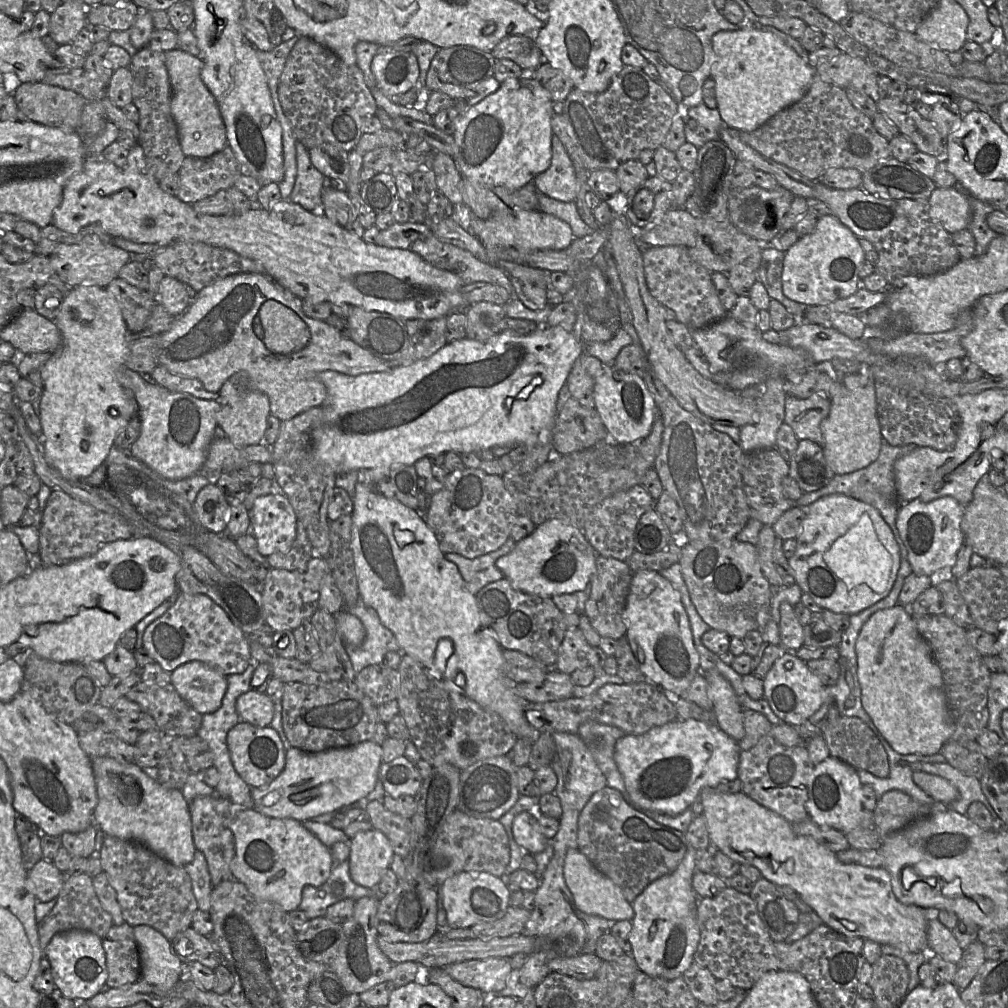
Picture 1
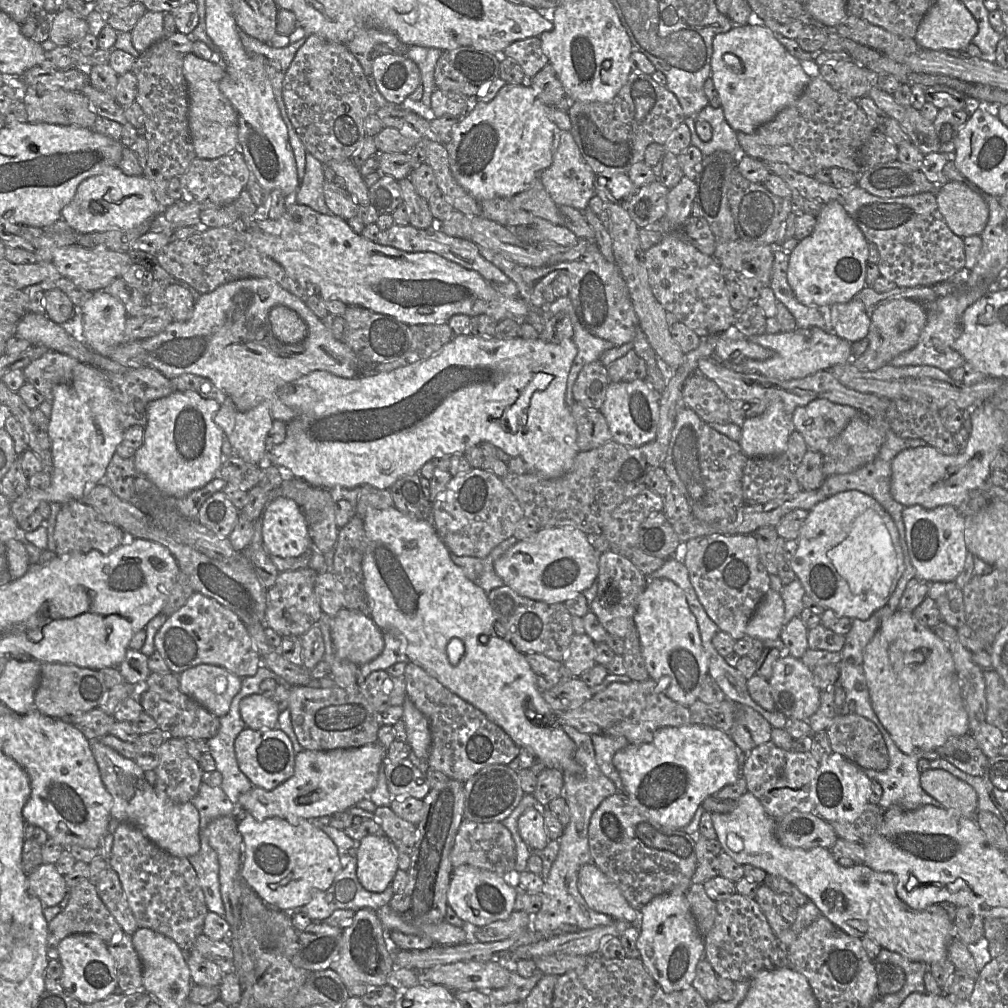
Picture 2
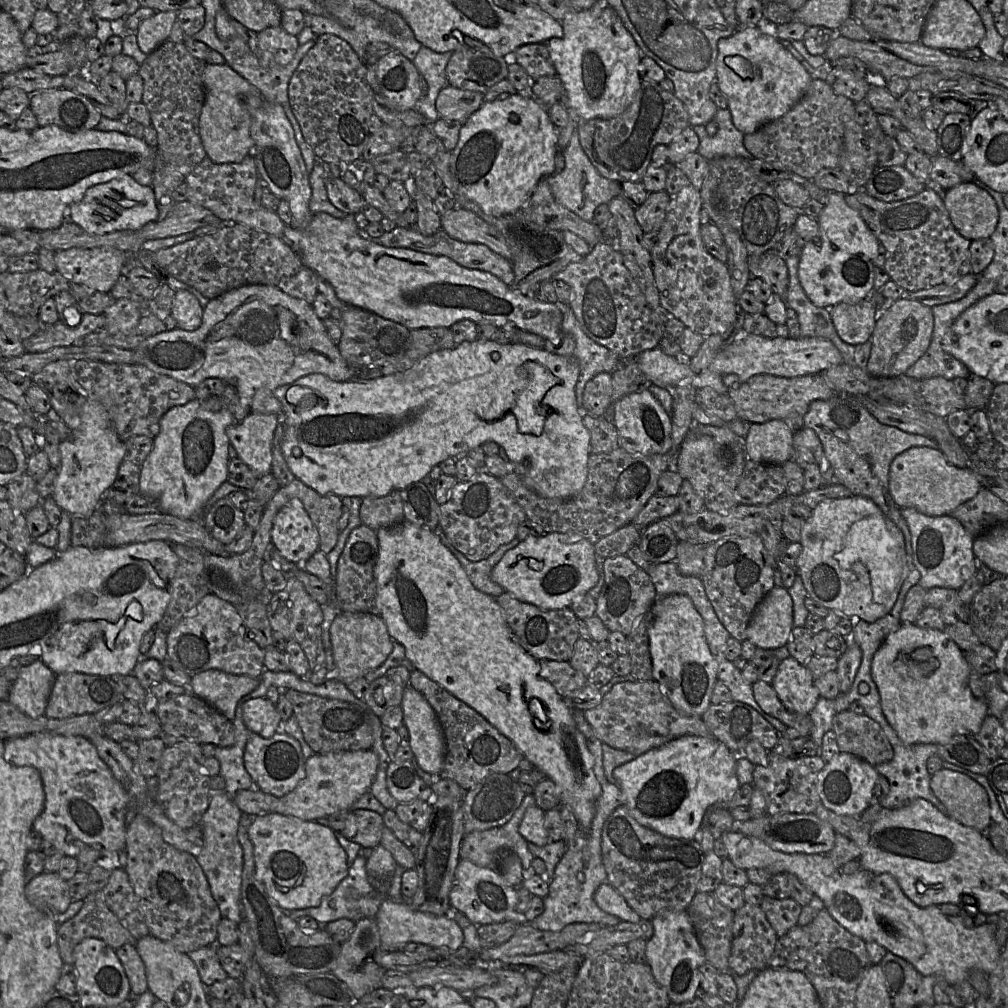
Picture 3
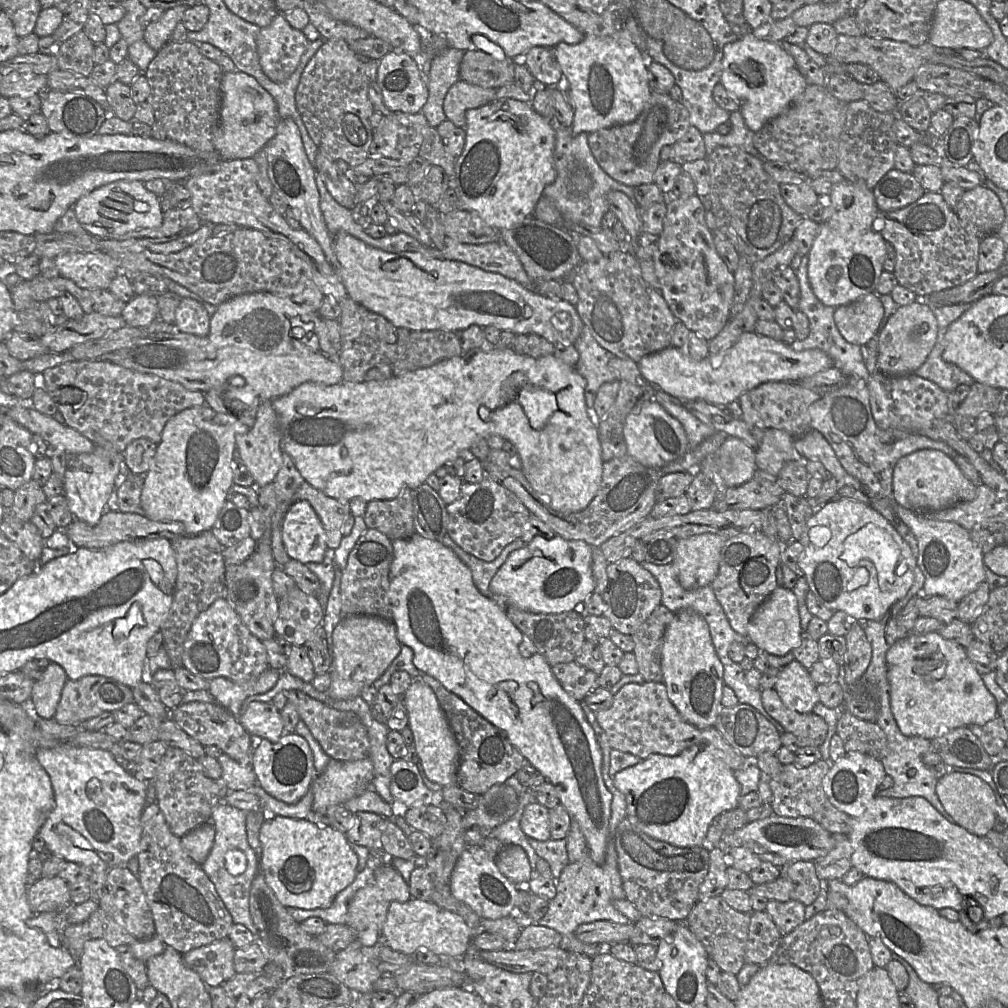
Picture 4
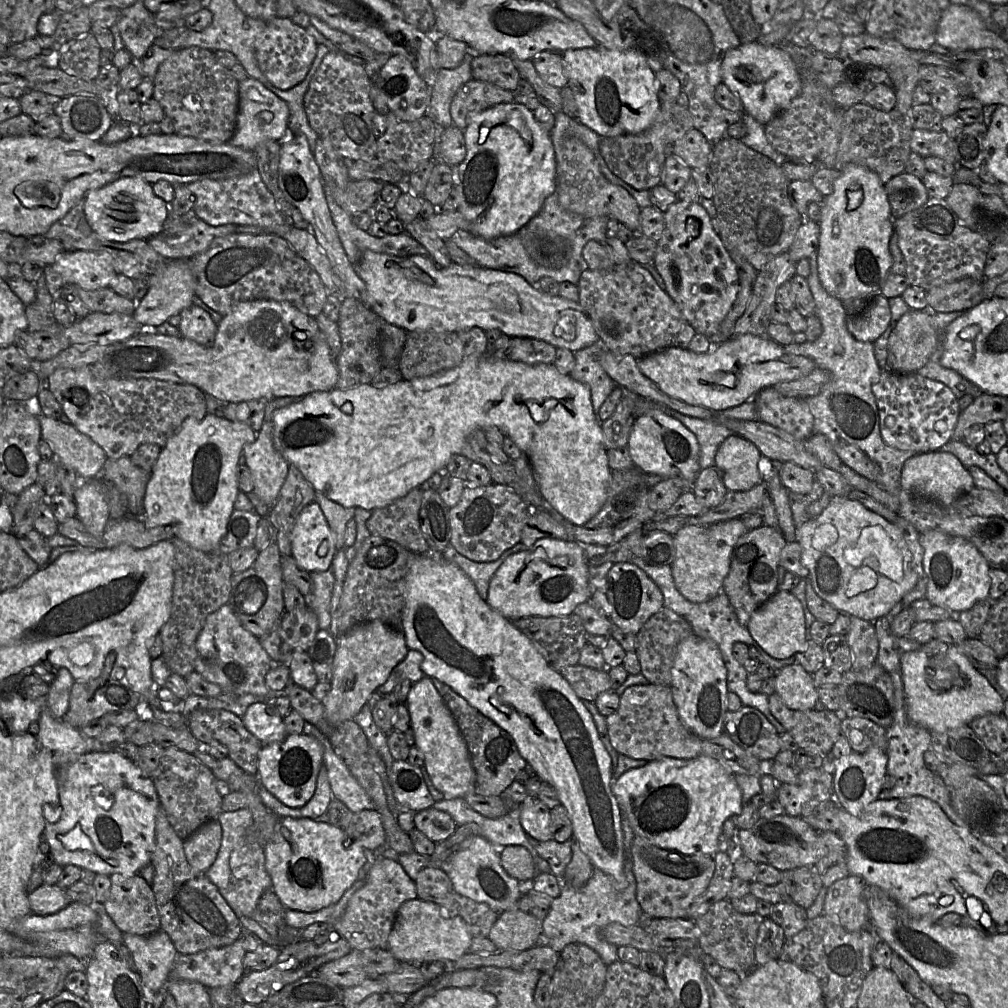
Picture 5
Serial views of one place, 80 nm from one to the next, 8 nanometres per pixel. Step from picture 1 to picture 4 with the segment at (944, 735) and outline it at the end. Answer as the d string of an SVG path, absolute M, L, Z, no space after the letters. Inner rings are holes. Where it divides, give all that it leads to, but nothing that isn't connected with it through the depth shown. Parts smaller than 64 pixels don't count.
M939 632L924 635L909 633L888 650L886 662L891 711L905 736L919 736L932 740L959 727L984 725L998 716L998 703L985 686L982 675L968 659L965 648L945 639Z

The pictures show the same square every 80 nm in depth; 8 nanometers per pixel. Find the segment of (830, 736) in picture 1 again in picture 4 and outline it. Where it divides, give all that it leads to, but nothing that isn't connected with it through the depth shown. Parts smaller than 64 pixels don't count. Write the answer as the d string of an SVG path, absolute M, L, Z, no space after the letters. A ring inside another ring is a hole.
M841 711L836 733L847 752L859 752L881 760L886 755L887 738L876 722L859 719L848 711Z

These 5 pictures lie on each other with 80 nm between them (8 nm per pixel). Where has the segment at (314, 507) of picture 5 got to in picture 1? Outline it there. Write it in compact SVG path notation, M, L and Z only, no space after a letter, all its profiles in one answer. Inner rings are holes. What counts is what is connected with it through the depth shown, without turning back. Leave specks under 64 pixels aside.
M271 492L255 499L249 512L250 533L257 541L261 555L268 557L273 553L287 553L295 540L297 516L287 497L279 492Z

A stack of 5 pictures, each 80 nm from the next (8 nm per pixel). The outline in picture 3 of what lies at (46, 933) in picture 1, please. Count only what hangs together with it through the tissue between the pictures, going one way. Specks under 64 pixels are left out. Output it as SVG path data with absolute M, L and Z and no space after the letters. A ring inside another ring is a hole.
M102 891L90 892L83 901L79 912L71 919L59 924L57 928L58 948L64 963L73 964L73 950L85 938L98 938L114 950L124 944L135 945L136 939L108 908Z

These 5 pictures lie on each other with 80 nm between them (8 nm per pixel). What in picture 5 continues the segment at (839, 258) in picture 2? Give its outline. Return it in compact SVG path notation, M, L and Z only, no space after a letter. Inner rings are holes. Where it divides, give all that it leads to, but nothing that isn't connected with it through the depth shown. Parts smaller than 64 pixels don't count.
M846 164L833 182L833 192L822 201L819 227L818 277L827 293L840 301L878 295L892 266L889 242L893 234L893 218L884 184L877 173L859 164Z

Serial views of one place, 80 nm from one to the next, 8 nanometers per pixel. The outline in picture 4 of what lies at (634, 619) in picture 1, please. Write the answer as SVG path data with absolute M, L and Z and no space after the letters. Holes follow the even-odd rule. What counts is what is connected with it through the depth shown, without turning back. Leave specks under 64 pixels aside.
M682 610L675 614L676 617L667 627L663 639L663 683L669 700L685 721L700 729L712 727L723 707L723 664L715 651L705 619L690 610Z

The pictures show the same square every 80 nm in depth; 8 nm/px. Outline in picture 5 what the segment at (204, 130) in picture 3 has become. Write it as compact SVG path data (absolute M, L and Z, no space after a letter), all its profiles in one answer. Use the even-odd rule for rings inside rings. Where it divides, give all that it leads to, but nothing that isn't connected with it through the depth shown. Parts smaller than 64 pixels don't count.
M248 77L239 82L239 100L236 130L228 141L230 145L254 152L256 147L269 140L283 141L288 137L289 107L258 80Z

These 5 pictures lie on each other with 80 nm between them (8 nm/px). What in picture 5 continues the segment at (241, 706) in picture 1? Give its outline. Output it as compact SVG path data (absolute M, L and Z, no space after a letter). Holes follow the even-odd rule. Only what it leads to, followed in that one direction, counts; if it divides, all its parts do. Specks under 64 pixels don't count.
M271 703L251 704L242 721L247 730L263 744L282 742L287 736L283 717Z

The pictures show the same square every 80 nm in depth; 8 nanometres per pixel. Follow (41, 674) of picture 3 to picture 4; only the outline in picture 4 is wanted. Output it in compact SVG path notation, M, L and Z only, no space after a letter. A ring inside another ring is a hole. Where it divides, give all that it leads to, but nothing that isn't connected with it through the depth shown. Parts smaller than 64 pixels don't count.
M51 662L43 670L42 676L35 680L30 700L38 716L43 719L54 719L67 679L64 669Z

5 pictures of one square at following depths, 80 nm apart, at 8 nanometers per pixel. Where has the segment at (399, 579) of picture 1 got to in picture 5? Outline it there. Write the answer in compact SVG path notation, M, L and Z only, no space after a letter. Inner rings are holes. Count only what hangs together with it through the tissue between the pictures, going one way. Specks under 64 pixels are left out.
M413 554L408 561L408 569L405 577L405 605L402 613L402 631L409 649L419 651L423 655L421 670L429 678L437 678L439 681L450 686L456 693L462 696L481 714L491 719L503 730L508 732L519 750L520 755L536 771L537 776L544 782L552 786L571 821L573 836L579 842L582 851L588 856L593 866L603 873L611 876L621 890L627 887L626 879L626 851L624 847L623 831L621 828L622 810L617 799L611 791L613 766L610 755L599 738L599 733L595 722L583 705L582 700L573 691L570 684L548 665L543 656L536 650L529 638L518 630L511 620L505 618L496 610L492 609L486 600L483 600L470 578L455 564L436 557L432 554Z

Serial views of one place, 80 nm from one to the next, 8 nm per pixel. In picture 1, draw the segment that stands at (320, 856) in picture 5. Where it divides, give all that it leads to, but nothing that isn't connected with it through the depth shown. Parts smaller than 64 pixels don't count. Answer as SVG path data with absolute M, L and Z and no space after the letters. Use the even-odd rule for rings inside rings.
M253 807L235 813L230 826L235 843L235 856L230 865L232 877L242 882L255 896L276 903L286 912L299 909L302 890L305 886L321 886L327 881L332 871L330 849L307 830L302 822L268 817L260 814Z

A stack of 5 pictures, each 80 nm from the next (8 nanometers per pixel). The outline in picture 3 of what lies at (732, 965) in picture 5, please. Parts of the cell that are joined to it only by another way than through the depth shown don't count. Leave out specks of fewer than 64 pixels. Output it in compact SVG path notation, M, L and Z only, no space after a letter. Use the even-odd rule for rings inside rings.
M699 891L693 897L687 911L699 943L704 949L706 961L711 963L720 973L731 973L729 957L733 939L734 911L719 902L713 892Z

